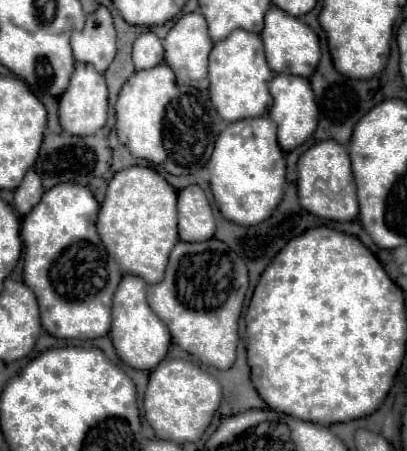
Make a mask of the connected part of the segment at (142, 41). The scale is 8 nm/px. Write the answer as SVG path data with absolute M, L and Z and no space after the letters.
M144 32L138 36L132 48L132 60L136 70L148 70L164 62L162 40L154 32Z

